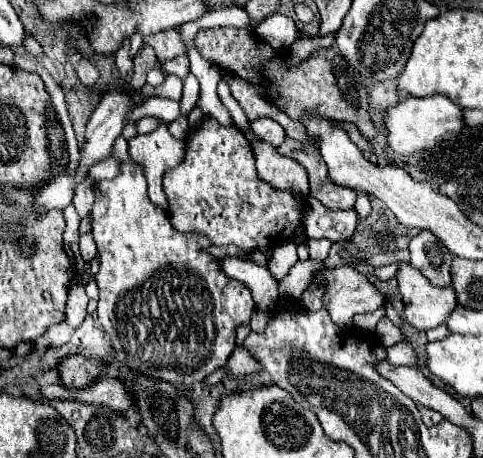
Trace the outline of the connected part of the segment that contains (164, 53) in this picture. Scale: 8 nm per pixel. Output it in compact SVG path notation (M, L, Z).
M164 30L152 36L144 36L144 44L150 44L156 50L156 58L162 60L172 60L176 56L182 56L186 52L184 42L180 40L178 32L174 30Z

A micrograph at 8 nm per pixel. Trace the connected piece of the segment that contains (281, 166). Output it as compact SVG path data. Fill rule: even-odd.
M256 137L251 145L256 172L262 182L268 182L278 190L292 190L302 198L304 194L308 194L308 172L300 162L278 154L278 150L262 138Z

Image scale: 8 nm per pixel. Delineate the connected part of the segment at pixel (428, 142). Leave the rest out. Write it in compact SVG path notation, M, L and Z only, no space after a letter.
M436 94L426 98L406 98L398 106L386 110L386 128L388 128L388 142L400 154L414 154L422 148L434 148L442 140L456 138L464 128L464 114L462 108L452 102L450 98Z

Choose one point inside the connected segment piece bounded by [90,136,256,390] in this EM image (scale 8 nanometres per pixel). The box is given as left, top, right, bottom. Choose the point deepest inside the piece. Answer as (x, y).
(170, 313)

